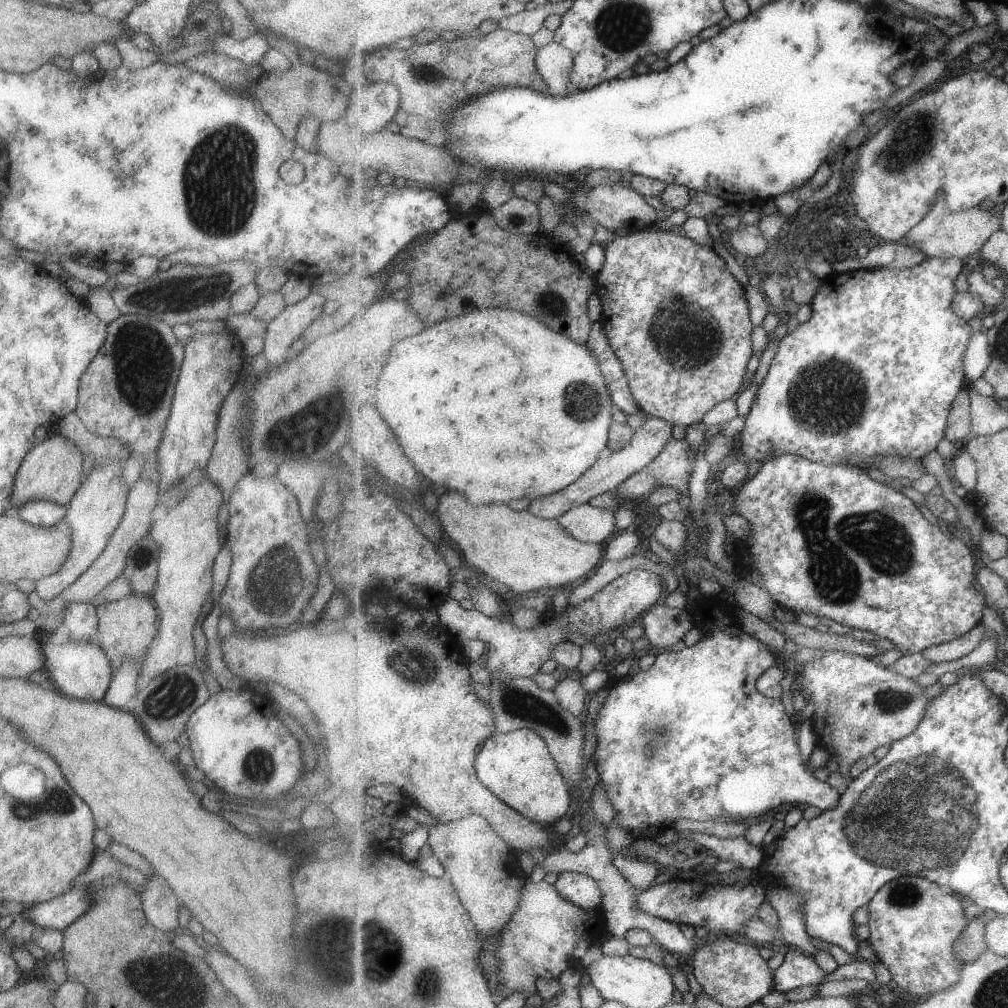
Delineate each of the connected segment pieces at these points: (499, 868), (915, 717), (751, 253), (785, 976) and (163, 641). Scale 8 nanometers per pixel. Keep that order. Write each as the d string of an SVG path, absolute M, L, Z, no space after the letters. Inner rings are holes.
M470 815L449 823L434 821L428 842L434 854L444 863L450 880L454 881L482 938L497 937L518 910L528 872L518 864L518 852L490 824L487 818Z
M829 651L823 657L813 662L804 662L797 666L800 678L797 687L804 693L807 701L814 704L816 710L812 716L815 732L818 735L820 746L828 749L837 760L839 771L850 776L852 767L861 758L874 754L880 746L891 746L897 740L912 734L926 716L930 701L926 696L925 688L918 682L896 674L890 670L890 666L880 666L877 659L857 655L846 651Z
M740 224L738 229L729 231L730 242L739 253L740 257L752 259L757 255L764 254L771 243L764 238L764 232L758 224Z
M793 948L786 954L783 965L775 975L775 988L787 993L804 985L822 985L828 973L816 962L814 955L806 954L800 948Z
M206 476L188 495L171 503L168 506L166 517L152 524L149 530L149 535L159 546L157 586L152 594L152 603L159 614L159 629L140 668L140 673L148 678L154 678L176 665L195 666L196 654L194 653L192 633L194 624L204 608L204 602L211 592L214 559L224 546L219 539L218 526L218 514L220 514L220 506L223 503L221 490Z

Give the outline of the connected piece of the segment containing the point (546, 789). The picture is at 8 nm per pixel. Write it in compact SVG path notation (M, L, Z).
M531 728L498 732L490 738L477 756L477 769L484 784L527 819L553 826L572 808L572 786L550 750L549 742Z

